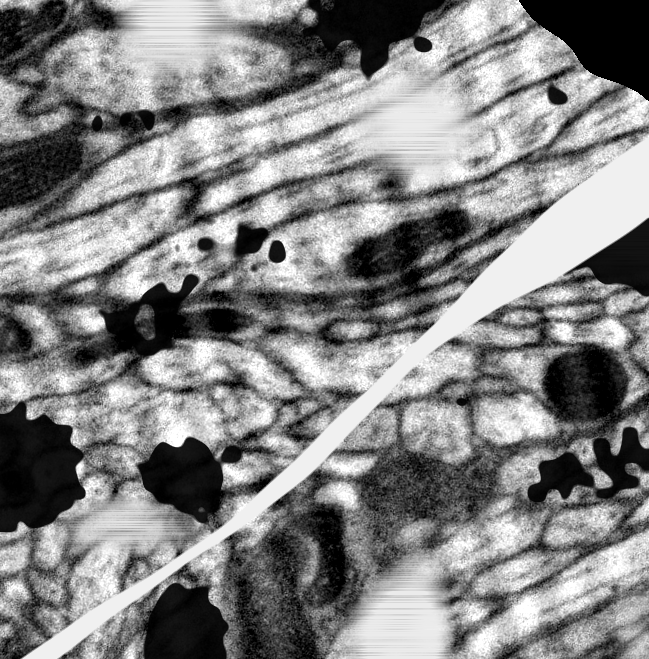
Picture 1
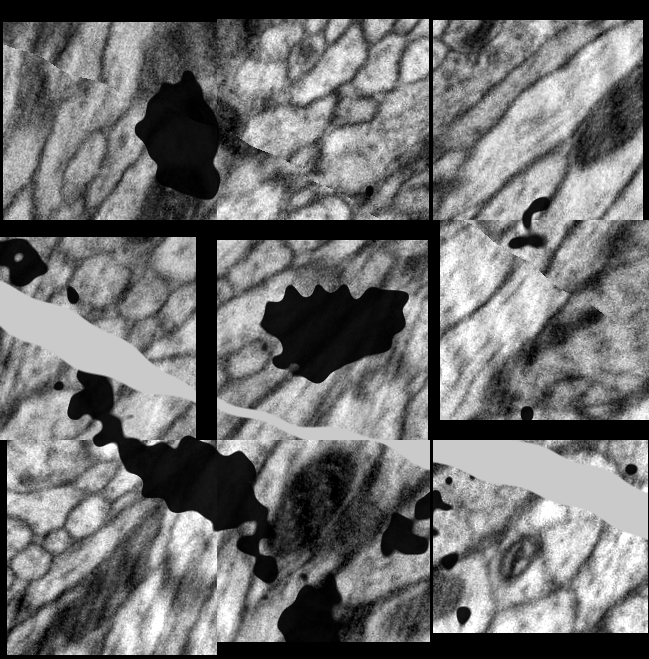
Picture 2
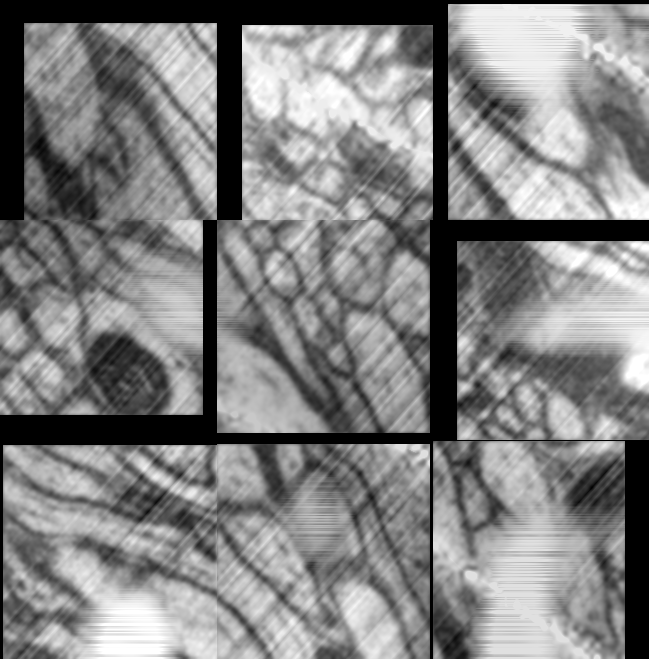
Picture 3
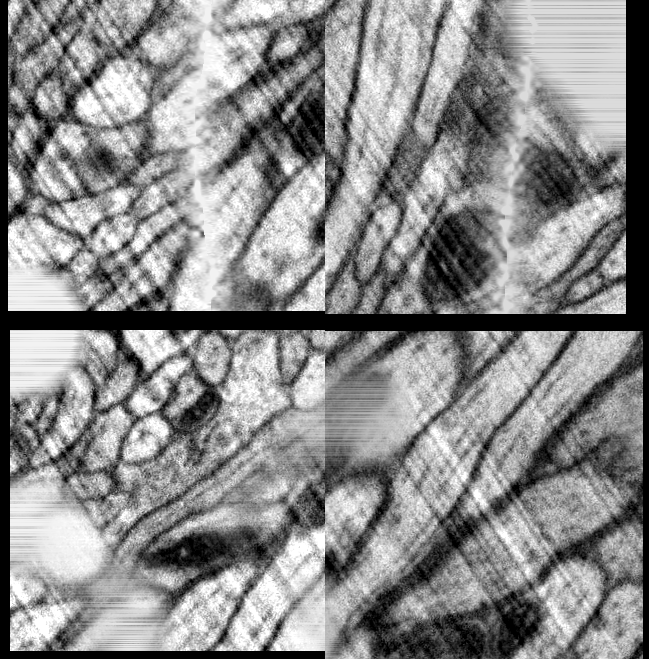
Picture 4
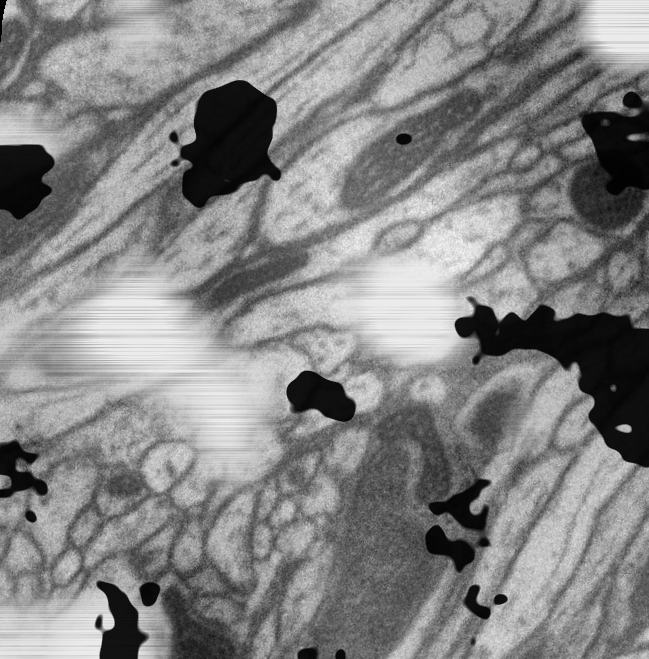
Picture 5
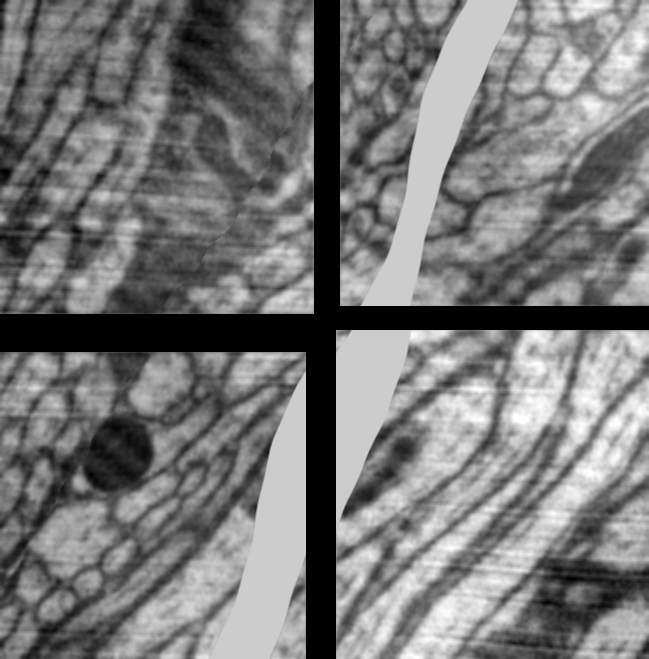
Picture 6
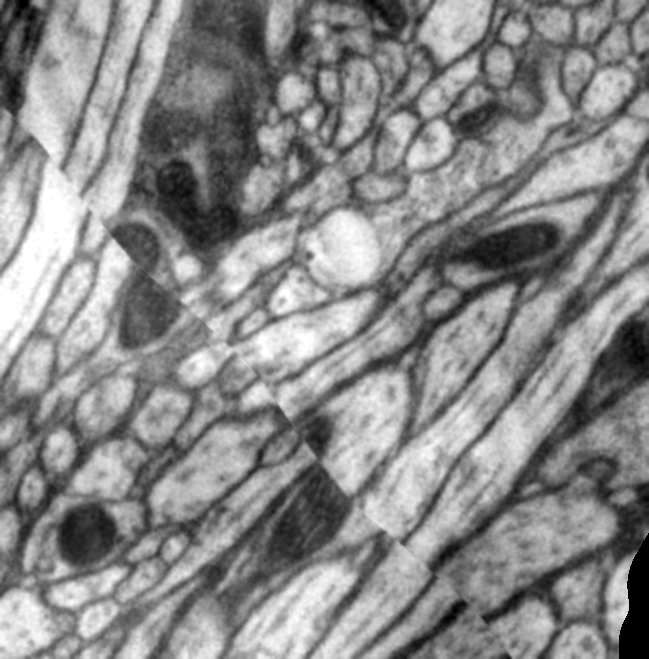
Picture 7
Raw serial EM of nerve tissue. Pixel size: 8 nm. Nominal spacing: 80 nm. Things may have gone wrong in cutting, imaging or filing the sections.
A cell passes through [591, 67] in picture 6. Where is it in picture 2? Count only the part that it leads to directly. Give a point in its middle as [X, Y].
[423, 57]

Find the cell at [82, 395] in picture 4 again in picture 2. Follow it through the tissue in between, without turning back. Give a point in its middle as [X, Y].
[342, 59]

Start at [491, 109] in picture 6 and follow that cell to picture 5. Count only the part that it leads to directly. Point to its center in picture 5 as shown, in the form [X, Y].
[266, 449]

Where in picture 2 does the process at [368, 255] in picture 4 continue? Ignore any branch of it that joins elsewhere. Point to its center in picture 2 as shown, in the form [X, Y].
[89, 162]

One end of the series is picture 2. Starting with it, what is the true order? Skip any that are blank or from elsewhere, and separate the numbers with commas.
2, 3, 4, 7, 5, 1, 6

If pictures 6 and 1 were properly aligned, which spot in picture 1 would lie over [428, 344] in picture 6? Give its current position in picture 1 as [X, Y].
[300, 328]

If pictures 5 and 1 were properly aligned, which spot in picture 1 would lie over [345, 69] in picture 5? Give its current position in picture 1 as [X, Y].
[353, 155]

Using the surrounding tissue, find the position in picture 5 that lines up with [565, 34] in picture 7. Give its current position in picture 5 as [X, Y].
[17, 551]

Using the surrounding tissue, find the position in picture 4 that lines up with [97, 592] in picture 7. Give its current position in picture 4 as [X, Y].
[116, 213]

